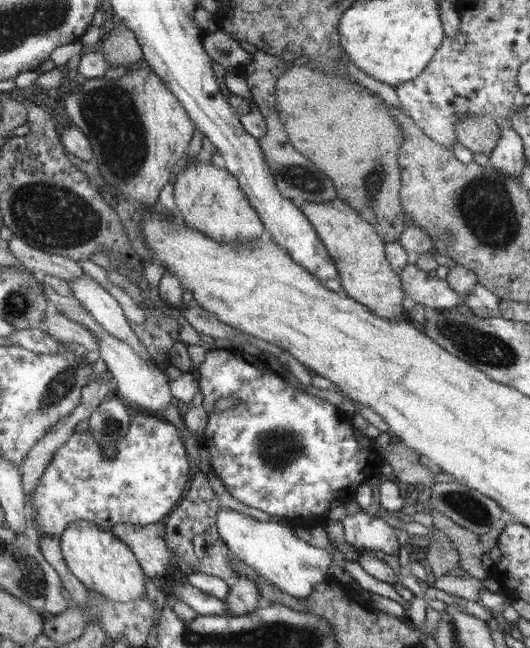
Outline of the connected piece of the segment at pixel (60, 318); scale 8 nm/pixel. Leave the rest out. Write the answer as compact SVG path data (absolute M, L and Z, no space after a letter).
M53 310L45 314L43 320L46 324L46 332L57 340L58 343L84 346L85 352L92 357L96 356L99 347L97 336L84 328L81 324L70 320L61 314L56 314Z

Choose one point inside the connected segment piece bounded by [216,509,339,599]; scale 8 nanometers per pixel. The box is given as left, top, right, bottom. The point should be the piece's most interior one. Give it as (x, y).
(296, 567)

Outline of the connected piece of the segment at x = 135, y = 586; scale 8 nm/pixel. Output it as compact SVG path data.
M77 520L65 528L61 551L72 574L88 589L100 592L114 602L138 600L146 592L145 572L140 570L132 549L110 530L98 528L87 520Z

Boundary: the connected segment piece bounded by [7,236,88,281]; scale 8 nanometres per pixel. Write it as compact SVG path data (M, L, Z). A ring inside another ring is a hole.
M12 236L8 240L7 246L16 259L25 262L22 268L39 276L56 276L65 281L88 276L83 272L80 262L29 246L19 237Z

